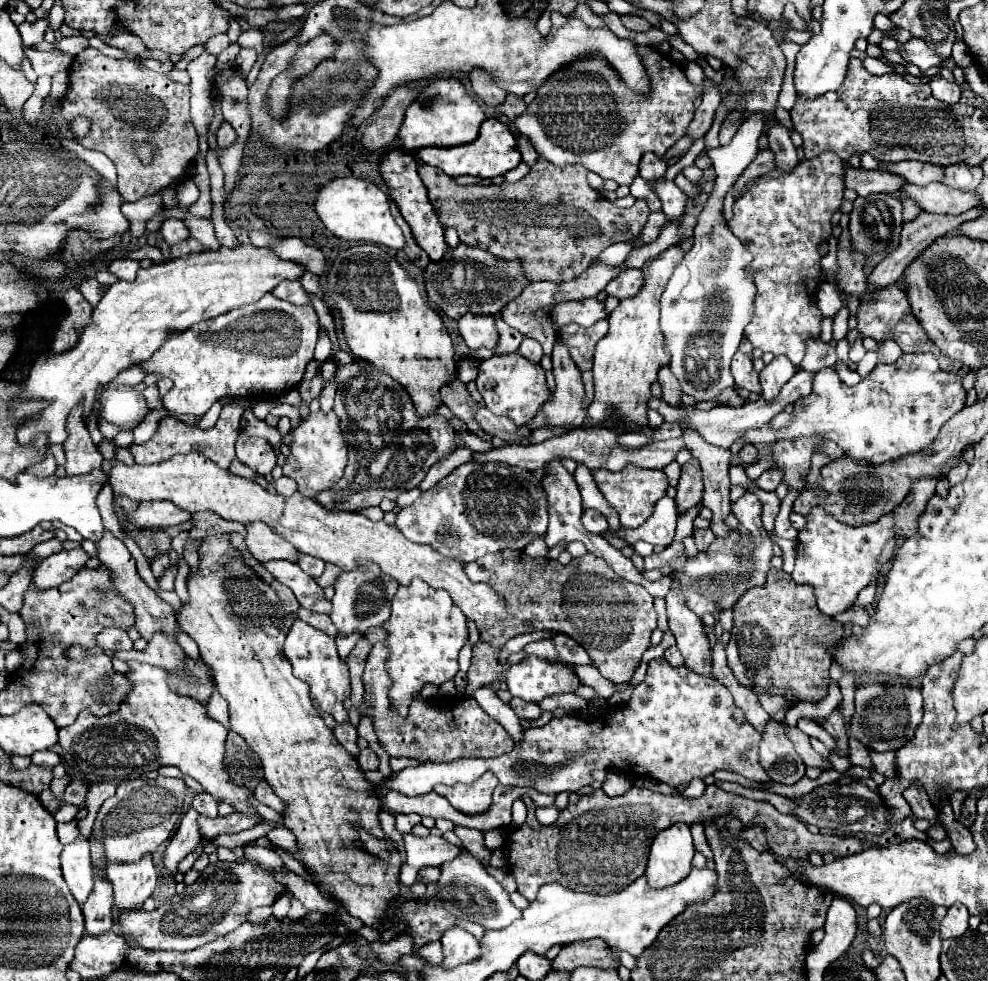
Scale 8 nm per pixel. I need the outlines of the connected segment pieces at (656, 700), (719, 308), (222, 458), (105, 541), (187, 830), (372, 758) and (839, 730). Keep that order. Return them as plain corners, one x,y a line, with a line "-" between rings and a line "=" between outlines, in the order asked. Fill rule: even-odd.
663,657
649,661
649,669
645,675
645,681
637,685
627,705
613,709
607,713
607,721
595,717
595,719
583,719
583,717
553,717
543,727
527,727
523,729
523,739
513,747
509,755
499,755
497,759
455,759
449,763
421,763
417,767
407,767
399,773
391,773
385,777
379,785
391,791
397,791
401,795
413,797
413,795
425,795
433,791
435,785
455,785
455,783
473,783
477,781
485,771
493,771
499,783
507,787
533,787
541,793
563,793
563,791
579,791
585,785
591,785
593,771
599,769
631,769
637,765
641,777
649,777
653,781
661,781
673,787
691,783
691,779
699,777
705,779
707,775
713,775
719,769
741,773
749,779
765,781
767,773
759,765
757,757
757,745
759,745
759,731
751,727
741,713
741,709
733,703
733,697
729,695
727,687
721,685
713,677
697,675
689,671
687,667
671,667
=
759,113
749,115
729,145
707,149
713,169
717,171
715,191
705,203
705,209
695,225
693,247
675,267
661,295
661,331
667,339
667,351
671,355
669,367
681,383
681,391
693,395
695,401
717,399
723,389
735,387
729,365
735,351
739,349
743,329
753,315
755,285
745,273
745,267
751,263
751,253
727,229
721,207
725,193
731,189
743,169
755,159
761,133
763,117
=
229,403
223,407
217,423
211,429
201,429
201,427
191,427
185,425
179,419
161,419
157,433
143,445
131,445
129,451
135,457
135,463
154,464
165,461
177,453
189,453
189,451
201,451
205,453
211,461
215,461
221,469
229,469
233,459
235,459
235,439
239,435
239,419
243,415
243,409
237,407
235,403
=
105,531
103,539
97,545
97,553
99,553
99,561
105,563
111,571
113,571
113,579
115,579
115,589
117,593
121,593
129,603
133,603
135,607
135,625
141,633
143,639
151,639
155,633
163,633
169,639
177,639
177,619
175,619
175,611
169,603
165,603
137,573
135,561
131,561
131,553
127,551
127,547
113,537
111,533
=
193,807
187,809
187,813
183,815
181,823
179,823
179,829
175,833
175,837
171,837
169,841
169,847
165,851
165,867
175,873
177,871
177,863
193,853
195,845
201,841
201,835
199,835
199,827
197,827
197,819
199,819
199,813
193,811
=
369,747
367,749
361,749
357,761
359,761
359,767
361,769
377,769
377,765
379,765
377,753
373,749
369,749
=
837,705
831,711
831,715
825,717
823,727
837,739
841,755
849,755
849,751
847,751
847,735
845,735
845,721
843,721
843,715
841,715
841,705

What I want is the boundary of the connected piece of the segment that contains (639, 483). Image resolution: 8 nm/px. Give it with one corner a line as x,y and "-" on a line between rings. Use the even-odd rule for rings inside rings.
633,463
625,465
621,471
609,471
609,469
603,469
603,467
593,469
593,477
595,477
595,483
597,483
599,491
617,509
621,525
631,527
631,529
641,527
647,521
647,517
653,513
655,501
665,495
665,489
669,485
663,471
643,469
643,467
637,467

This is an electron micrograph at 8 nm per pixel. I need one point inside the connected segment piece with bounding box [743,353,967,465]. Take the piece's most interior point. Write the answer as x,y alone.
899,409

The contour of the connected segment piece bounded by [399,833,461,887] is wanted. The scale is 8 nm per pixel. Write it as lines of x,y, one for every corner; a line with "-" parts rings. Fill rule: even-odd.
407,833
403,835
403,847
405,847
405,863
401,865
399,881
407,887
415,883
419,869
429,865
435,865
435,867
443,865
461,853
459,847
435,835
417,837
413,833

